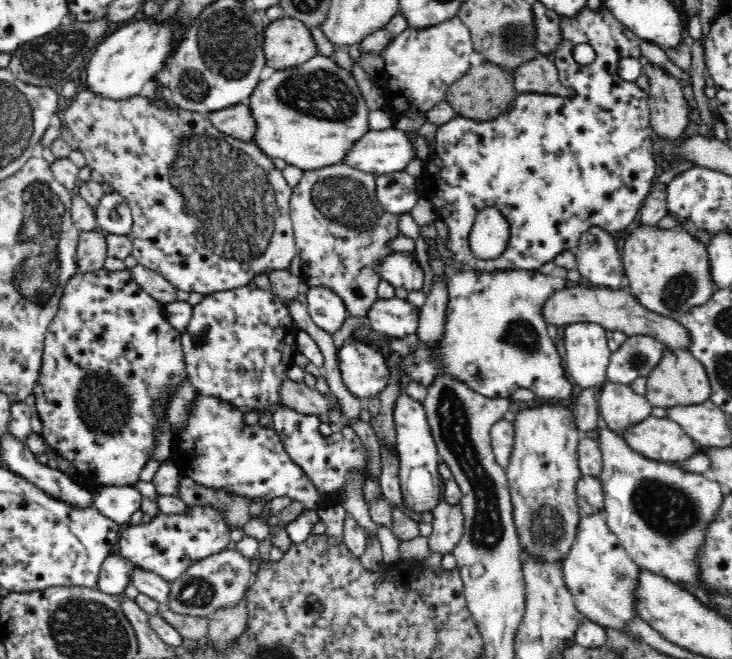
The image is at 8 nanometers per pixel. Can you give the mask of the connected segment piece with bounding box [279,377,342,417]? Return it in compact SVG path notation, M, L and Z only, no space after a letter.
M289 377L280 386L280 400L286 407L305 415L326 414L330 408L342 414L336 395L321 394L308 387L304 381L294 382Z

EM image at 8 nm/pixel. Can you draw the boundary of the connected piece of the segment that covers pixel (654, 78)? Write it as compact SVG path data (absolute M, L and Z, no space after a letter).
M642 60L648 76L648 102L653 131L662 140L679 140L688 126L688 102L680 80L648 60Z

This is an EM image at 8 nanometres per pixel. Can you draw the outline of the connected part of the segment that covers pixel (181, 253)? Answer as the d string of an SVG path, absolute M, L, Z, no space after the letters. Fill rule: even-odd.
M85 87L73 97L73 102L63 112L62 122L74 135L76 145L86 158L87 166L96 170L103 177L103 183L108 183L120 194L131 208L133 228L129 235L132 241L132 256L146 268L161 274L175 286L177 290L202 294L218 293L246 286L253 282L254 276L260 273L269 274L273 270L286 270L296 254L293 223L290 217L289 201L293 189L288 186L282 172L272 164L271 159L254 142L242 142L216 129L206 115L176 107L175 104L156 105L149 97L136 95L127 99L112 99L100 97L92 89Z

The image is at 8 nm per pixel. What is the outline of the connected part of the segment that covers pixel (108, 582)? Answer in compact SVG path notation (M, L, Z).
M118 552L105 558L98 577L97 589L106 594L119 595L131 583L130 571L136 567Z

